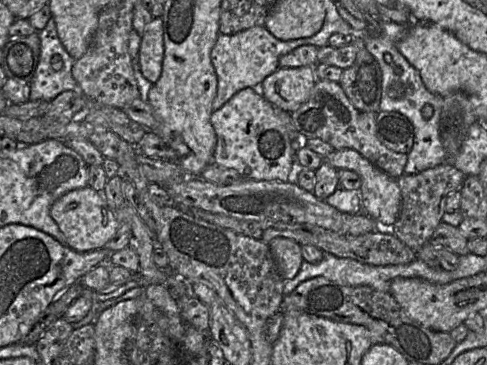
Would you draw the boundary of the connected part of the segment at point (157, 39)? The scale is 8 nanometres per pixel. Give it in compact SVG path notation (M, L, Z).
M153 17L141 36L139 65L144 77L155 83L161 76L164 59L163 20Z

